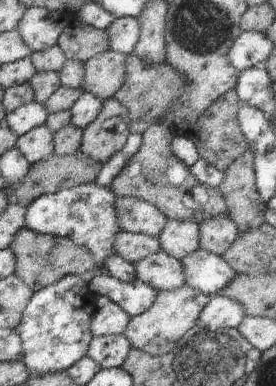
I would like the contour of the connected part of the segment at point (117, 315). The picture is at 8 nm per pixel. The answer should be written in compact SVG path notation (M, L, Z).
M106 296L96 297L96 307L91 321L93 336L123 334L129 322L129 315Z

